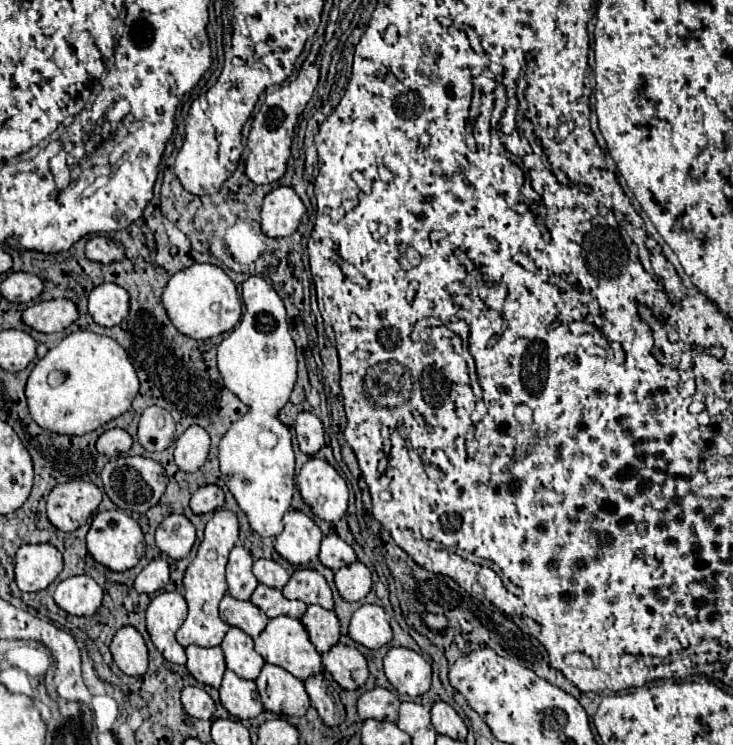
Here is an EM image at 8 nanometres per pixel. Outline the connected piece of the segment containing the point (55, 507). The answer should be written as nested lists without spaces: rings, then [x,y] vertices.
[[[66,482],[54,486],[48,496],[48,520],[62,532],[74,532],[96,512],[102,492],[92,482]]]

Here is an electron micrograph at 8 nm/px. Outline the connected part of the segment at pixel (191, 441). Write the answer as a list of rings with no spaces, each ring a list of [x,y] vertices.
[[[190,426],[174,446],[174,462],[182,472],[196,472],[208,458],[210,436],[200,426]]]

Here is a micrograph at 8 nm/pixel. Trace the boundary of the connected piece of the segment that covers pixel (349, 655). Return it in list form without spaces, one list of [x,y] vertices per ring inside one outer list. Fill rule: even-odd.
[[[336,644],[330,652],[322,654],[322,664],[344,690],[356,690],[368,678],[366,658],[356,648]]]

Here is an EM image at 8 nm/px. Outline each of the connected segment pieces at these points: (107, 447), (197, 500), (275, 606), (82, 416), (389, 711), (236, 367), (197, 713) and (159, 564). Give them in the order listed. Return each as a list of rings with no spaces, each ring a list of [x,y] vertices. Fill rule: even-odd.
[[[112,428],[112,430],[106,430],[98,442],[96,442],[96,450],[104,456],[118,456],[122,452],[128,452],[132,446],[132,438],[126,430],[122,428]]]
[[[216,484],[198,488],[198,492],[194,492],[190,498],[190,508],[194,514],[208,514],[222,506],[224,506],[224,492]]]
[[[258,584],[258,588],[254,590],[250,602],[260,608],[268,618],[276,618],[276,616],[290,616],[290,618],[302,618],[306,612],[306,604],[302,604],[300,600],[286,600],[286,596],[282,596],[280,590],[268,588],[264,584]]]
[[[72,332],[36,362],[26,384],[26,400],[30,416],[40,428],[54,434],[82,436],[130,410],[138,388],[140,382],[134,366],[116,340],[94,332]],[[50,372],[64,374],[64,382],[50,386]]]
[[[374,688],[364,692],[358,698],[358,716],[362,720],[388,720],[396,722],[398,720],[398,706],[400,700],[394,692],[386,688]]]
[[[250,276],[242,284],[242,302],[244,314],[236,328],[220,342],[218,346],[218,370],[222,374],[224,386],[236,394],[250,410],[230,426],[218,446],[220,472],[222,480],[236,498],[238,506],[246,514],[250,526],[260,536],[278,536],[284,530],[282,516],[290,508],[294,494],[294,450],[292,450],[292,434],[278,420],[278,410],[290,400],[290,392],[296,384],[296,346],[288,332],[286,310],[276,294],[276,290],[260,276]]]
[[[186,686],[180,696],[182,708],[188,716],[200,718],[200,720],[210,720],[214,714],[214,702],[212,698],[198,686]]]
[[[154,558],[138,576],[134,582],[134,590],[138,594],[150,594],[162,590],[170,580],[170,570],[166,558]]]

